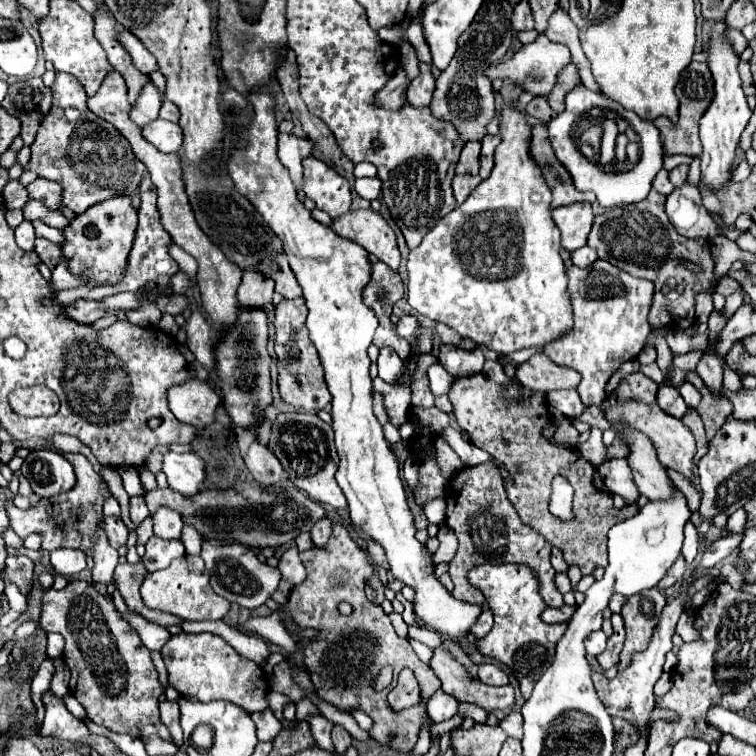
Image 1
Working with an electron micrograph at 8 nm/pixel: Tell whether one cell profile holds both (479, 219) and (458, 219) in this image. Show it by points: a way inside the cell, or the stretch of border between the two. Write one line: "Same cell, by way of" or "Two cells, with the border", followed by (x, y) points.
Same cell, by way of (469, 220)

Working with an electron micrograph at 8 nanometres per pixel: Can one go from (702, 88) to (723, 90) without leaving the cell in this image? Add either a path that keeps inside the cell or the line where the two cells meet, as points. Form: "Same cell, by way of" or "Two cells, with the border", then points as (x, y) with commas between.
Two cells, with the border (700, 156), (703, 151), (699, 138), (700, 119), (704, 116), (706, 109), (708, 109), (714, 98), (714, 80), (708, 69), (707, 62)

